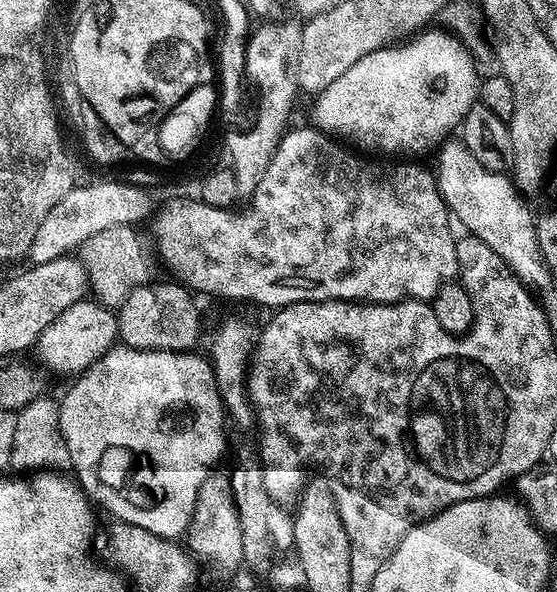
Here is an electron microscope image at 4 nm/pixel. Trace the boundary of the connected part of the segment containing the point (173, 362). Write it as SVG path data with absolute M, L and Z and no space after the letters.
M118 343L99 361L92 363L92 367L88 367L85 373L75 380L78 382L63 397L60 397L59 427L71 455L70 469L78 484L82 486L82 492L90 498L99 510L101 510L100 508L107 509L114 521L123 521L125 525L140 527L144 531L148 531L153 537L178 539L178 536L181 538L187 532L193 519L198 495L203 492L205 486L202 484L205 483L210 468L221 459L222 452L226 449L228 416L223 409L220 391L217 390L214 368L205 356L202 358L197 357L198 355L194 351L178 354L171 354L166 351L140 351L139 349L129 349L127 345Z

